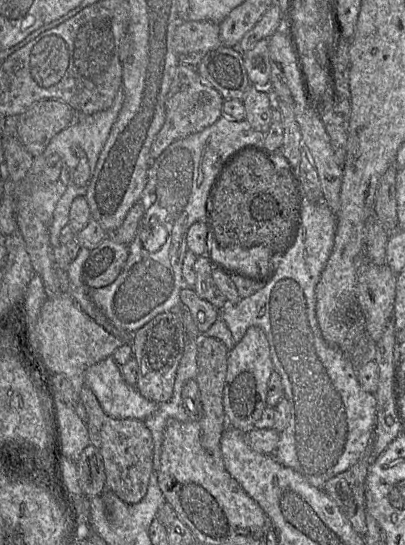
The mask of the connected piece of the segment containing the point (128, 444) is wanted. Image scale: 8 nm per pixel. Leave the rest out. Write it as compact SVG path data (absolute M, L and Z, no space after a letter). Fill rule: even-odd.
M83 386L79 399L88 415L88 435L90 444L100 452L106 474L106 488L111 489L127 504L140 502L147 493L153 472L153 438L144 422L136 418L115 419L106 415L96 396L87 386Z

